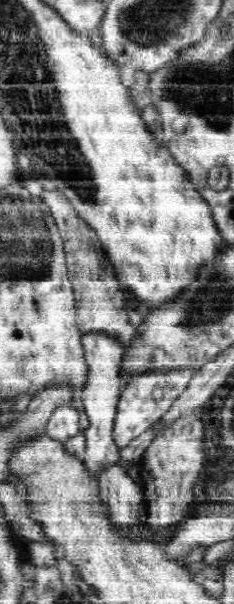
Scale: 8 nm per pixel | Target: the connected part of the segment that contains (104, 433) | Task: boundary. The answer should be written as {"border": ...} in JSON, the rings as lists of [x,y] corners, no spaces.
{"border":[[[104,332],[82,334],[81,344],[87,365],[88,381],[84,385],[84,391],[82,391],[78,404],[85,410],[90,421],[89,427],[84,430],[86,453],[84,453],[82,461],[88,466],[90,473],[99,479],[99,473],[104,468],[116,464],[120,457],[120,450],[116,447],[112,435],[117,405],[124,389],[120,370],[125,353],[122,342],[110,334],[104,334]]]}

